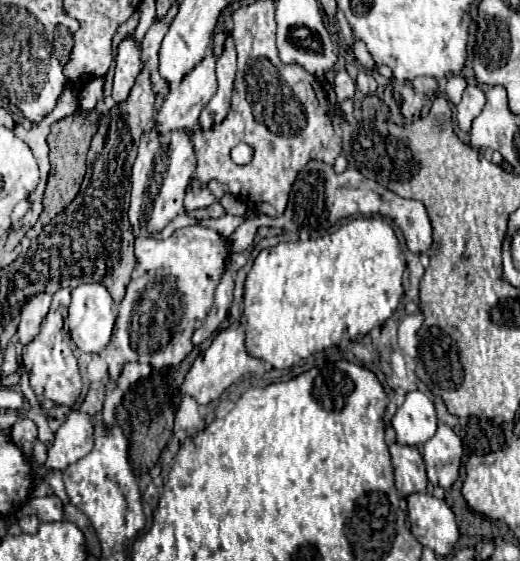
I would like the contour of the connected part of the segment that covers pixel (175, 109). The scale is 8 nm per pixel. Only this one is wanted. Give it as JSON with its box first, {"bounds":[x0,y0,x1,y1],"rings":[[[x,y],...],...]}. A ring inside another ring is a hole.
{"bounds":[155,55,217,133],"rings":[[[209,55],[191,73],[187,73],[183,77],[179,87],[171,87],[169,89],[169,95],[165,97],[165,101],[159,105],[159,109],[155,113],[155,127],[157,127],[157,131],[159,133],[169,133],[169,131],[175,131],[175,129],[193,129],[197,125],[201,109],[205,109],[205,105],[209,103],[209,99],[213,97],[215,91],[217,91],[215,57]]]}

